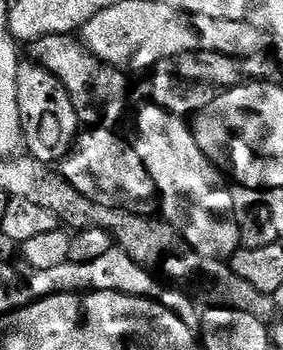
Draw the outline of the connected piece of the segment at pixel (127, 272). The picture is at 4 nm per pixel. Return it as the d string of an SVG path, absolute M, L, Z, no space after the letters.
M113 246L105 256L86 263L63 263L56 269L44 270L38 279L42 283L37 294L42 297L62 294L81 294L89 291L124 292L128 296L140 296L143 299L153 299L168 308L179 317L188 329L199 332L201 325L201 310L197 303L187 292L178 291L166 286L157 276L152 275L144 267L139 266L120 247Z

